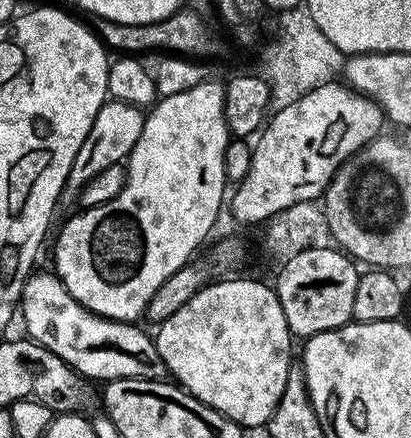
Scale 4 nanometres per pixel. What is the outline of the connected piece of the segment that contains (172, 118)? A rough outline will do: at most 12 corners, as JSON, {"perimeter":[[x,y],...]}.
{"perimeter":[[223,81],[147,111],[56,238],[90,312],[143,319],[226,202]]}

